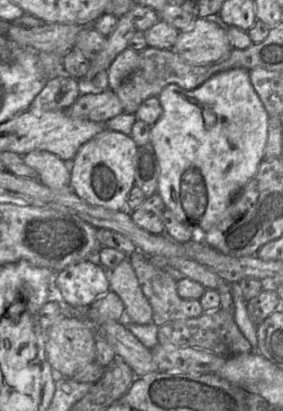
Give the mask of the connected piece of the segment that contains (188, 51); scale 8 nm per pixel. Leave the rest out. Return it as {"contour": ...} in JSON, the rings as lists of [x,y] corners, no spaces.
{"contour":[[[196,18],[188,30],[179,32],[171,50],[192,65],[215,63],[232,49],[225,27],[217,18]]]}

